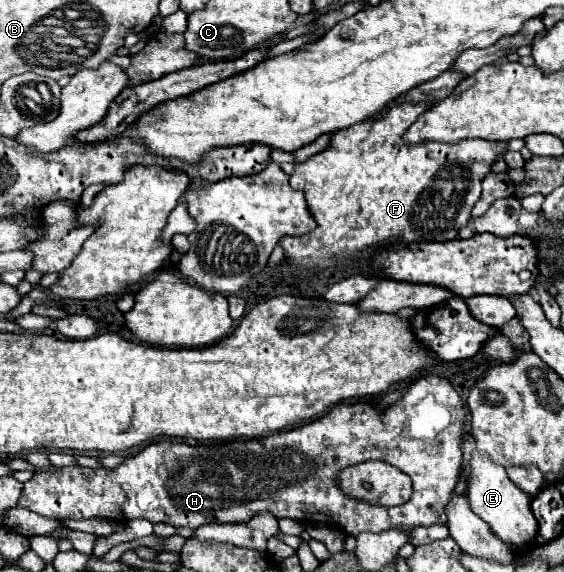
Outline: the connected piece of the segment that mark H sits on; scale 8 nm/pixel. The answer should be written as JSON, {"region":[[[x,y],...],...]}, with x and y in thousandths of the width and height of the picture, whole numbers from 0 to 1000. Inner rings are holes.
{"region":[[[755,654],[727,668],[713,699],[688,717],[674,720],[645,703],[592,710],[582,724],[550,741],[521,752],[493,755],[472,766],[447,769],[404,769],[383,776],[326,776],[305,769],[280,769],[262,776],[241,797],[223,801],[206,818],[96,818],[57,832],[35,864],[32,885],[43,885],[89,909],[156,909],[195,906],[234,909],[259,906],[266,913],[294,913],[305,920],[351,923],[369,913],[390,916],[436,916],[461,895],[482,895],[489,906],[521,906],[546,916],[592,913],[613,934],[631,937],[642,930],[681,930],[691,923],[730,927],[738,920],[791,916],[791,881],[805,867],[805,853],[819,825],[819,773],[823,773],[823,706],[801,671],[773,654]],[[681,804],[730,836],[734,874],[706,885],[706,906],[691,909],[691,895],[681,885],[660,885],[631,871],[617,871],[596,836],[603,822],[649,808]]]}

